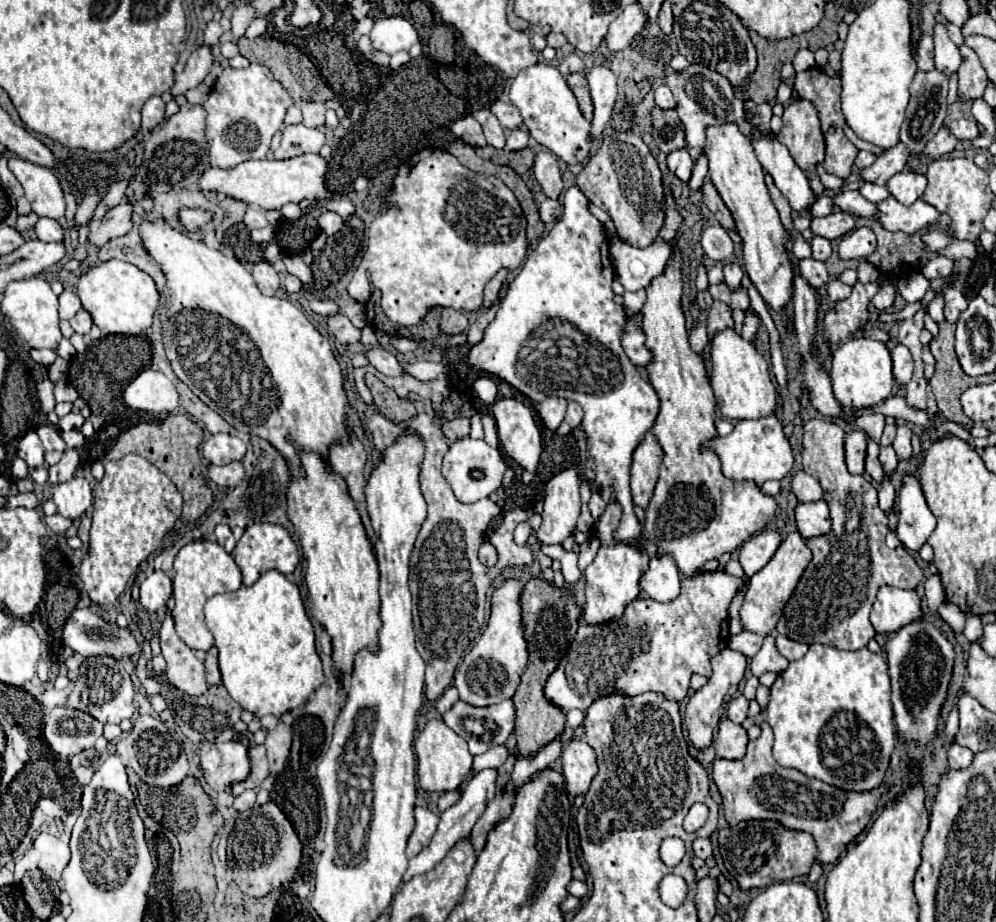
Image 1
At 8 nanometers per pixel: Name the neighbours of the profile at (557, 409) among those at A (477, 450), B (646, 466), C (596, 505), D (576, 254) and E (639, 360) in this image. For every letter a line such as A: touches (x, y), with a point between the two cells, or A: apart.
A: apart
B: apart
C: apart
D: touches (554, 396)
E: apart

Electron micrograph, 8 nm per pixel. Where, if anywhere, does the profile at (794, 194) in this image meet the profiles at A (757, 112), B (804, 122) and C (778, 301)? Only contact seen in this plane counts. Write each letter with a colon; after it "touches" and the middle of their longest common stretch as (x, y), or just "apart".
A: touches (761, 133)
B: touches (796, 164)
C: touches (756, 156)

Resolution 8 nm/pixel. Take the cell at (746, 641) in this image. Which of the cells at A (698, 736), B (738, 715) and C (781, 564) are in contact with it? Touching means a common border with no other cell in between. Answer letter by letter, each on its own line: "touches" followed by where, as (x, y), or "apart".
A: touches (738, 652)
B: apart
C: touches (754, 633)

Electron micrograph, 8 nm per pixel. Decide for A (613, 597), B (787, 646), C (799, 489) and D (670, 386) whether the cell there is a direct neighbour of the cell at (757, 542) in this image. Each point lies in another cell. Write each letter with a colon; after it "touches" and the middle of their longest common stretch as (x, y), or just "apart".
A: apart
B: apart
C: apart
D: touches (751, 536)

